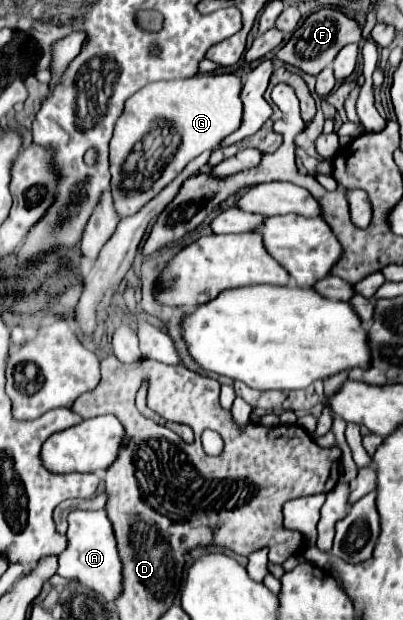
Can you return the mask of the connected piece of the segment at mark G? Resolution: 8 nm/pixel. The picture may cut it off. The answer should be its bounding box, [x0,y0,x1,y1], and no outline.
[110,74,242,218]

